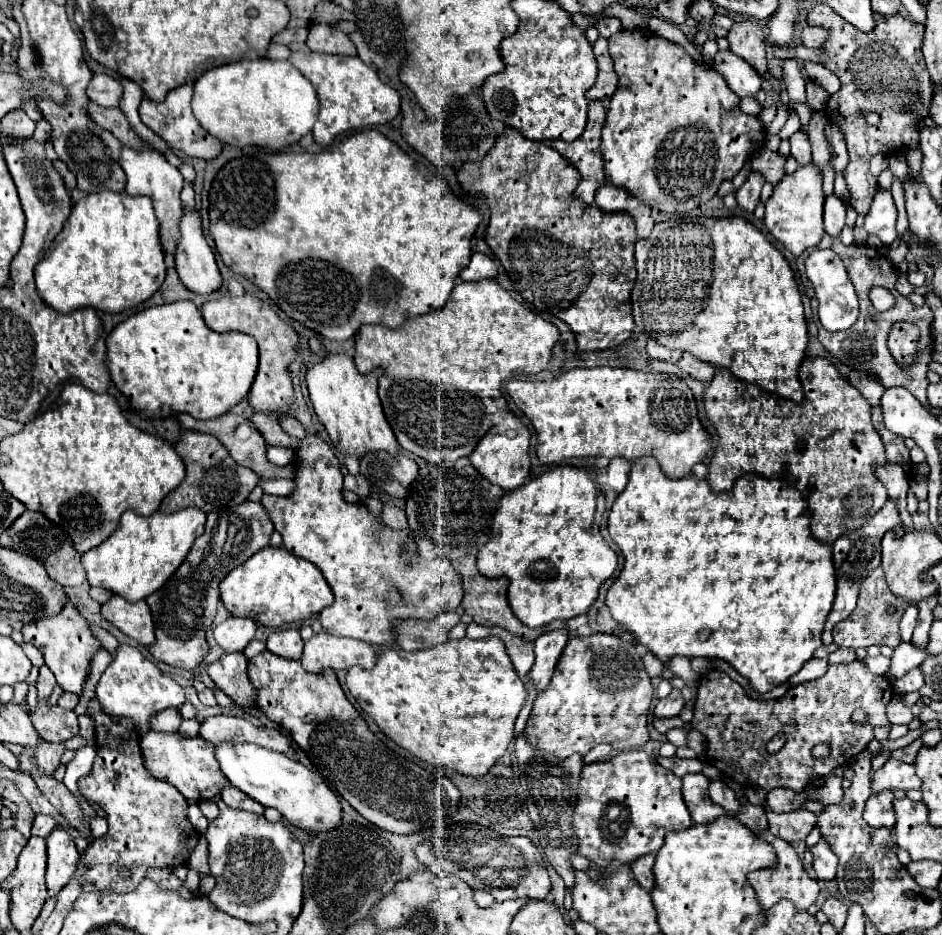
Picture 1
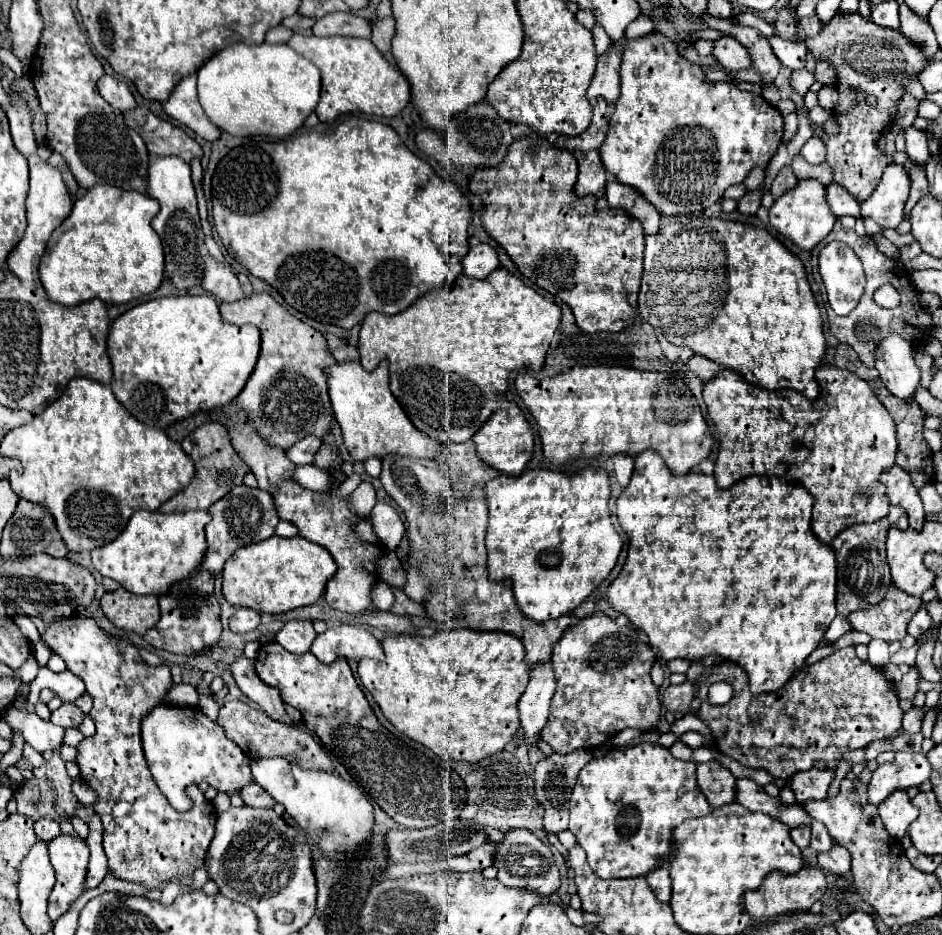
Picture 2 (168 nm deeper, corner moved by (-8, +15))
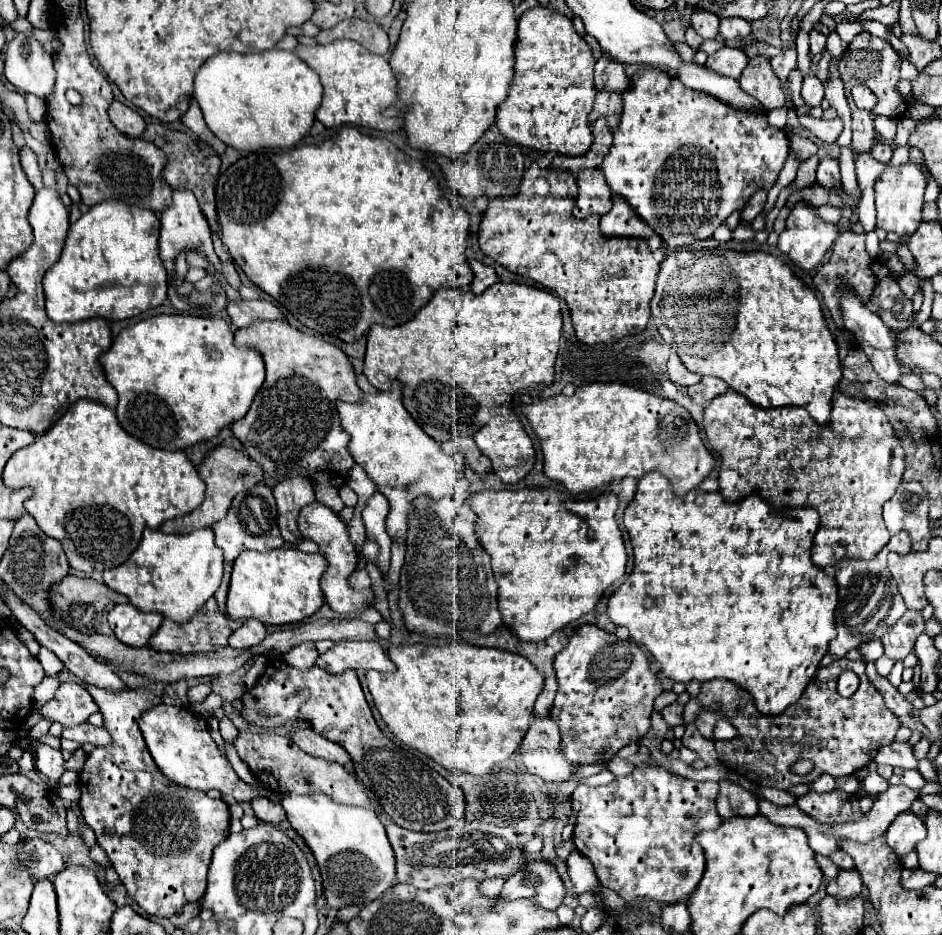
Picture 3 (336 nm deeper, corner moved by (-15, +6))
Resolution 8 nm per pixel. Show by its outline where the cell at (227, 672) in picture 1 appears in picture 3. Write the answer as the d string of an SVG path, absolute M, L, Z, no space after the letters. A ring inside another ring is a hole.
M312 729L296 731L296 733L292 735L292 741L294 741L302 751L306 751L306 753L312 755L312 757L328 759L328 761L332 761L332 763L338 763L338 765L344 765L344 767L352 769L352 759L348 757L348 753L346 753L340 745L336 745L336 743L320 737L318 733L314 733Z

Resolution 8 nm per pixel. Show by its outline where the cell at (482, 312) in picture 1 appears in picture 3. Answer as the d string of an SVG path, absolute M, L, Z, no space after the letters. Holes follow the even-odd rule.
M496 283L490 285L482 295L472 295L470 289L452 289L452 287L442 287L434 293L434 297L428 301L428 305L424 305L424 309L420 309L420 313L416 313L416 317L400 327L382 327L382 325L372 325L372 329L368 331L368 349L366 349L366 359L364 359L364 375L366 379L382 390L383 381L392 381L398 379L402 383L402 393L404 393L404 407L408 409L408 413L414 417L414 421L438 443L454 439L454 437L470 437L478 445L478 449L492 461L492 471L504 481L504 483L518 483L520 479L524 479L532 465L534 465L534 447L530 437L526 435L522 423L518 421L512 409L512 395L524 389L542 389L542 387L550 387L555 377L555 362L558 355L558 341L560 341L560 331L562 331L562 315L560 315L560 305L558 305L558 297L540 289L540 287L532 287L532 285L524 285L524 283Z

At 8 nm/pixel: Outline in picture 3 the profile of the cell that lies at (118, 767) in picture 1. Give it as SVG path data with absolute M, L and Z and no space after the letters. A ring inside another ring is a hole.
M84 683L84 687L98 703L100 713L104 715L104 727L112 735L112 743L108 747L96 747L84 763L84 769L78 779L78 787L82 791L82 797L78 801L82 817L88 823L88 827L96 833L98 845L110 857L112 867L116 869L128 895L148 915L172 917L186 903L198 901L206 893L206 873L212 849L228 837L228 805L222 799L210 799L206 793L200 793L198 789L180 789L180 785L166 783L160 769L156 769L156 763L148 753L146 741L140 735L138 717L150 707L160 705L160 697L150 695L148 689L122 689L112 693L88 683Z

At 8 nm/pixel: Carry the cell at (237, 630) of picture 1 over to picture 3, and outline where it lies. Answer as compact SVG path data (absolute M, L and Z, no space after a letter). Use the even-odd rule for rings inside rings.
M246 619L242 627L230 635L228 645L234 649L248 649L264 641L264 637L266 637L266 627L258 619Z

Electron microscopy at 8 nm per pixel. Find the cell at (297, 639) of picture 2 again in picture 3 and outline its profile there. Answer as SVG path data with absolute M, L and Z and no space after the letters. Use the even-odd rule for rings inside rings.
M304 641L304 643L300 643L300 645L292 647L292 649L290 649L282 659L284 659L288 665L292 665L292 667L296 667L296 669L302 669L302 671L306 671L306 669L314 667L316 657L318 657L318 651L316 651L314 643Z

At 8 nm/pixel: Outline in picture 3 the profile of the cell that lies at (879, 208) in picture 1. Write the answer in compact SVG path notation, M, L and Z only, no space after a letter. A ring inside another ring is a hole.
M908 161L904 165L892 167L888 165L884 173L876 179L876 225L884 231L892 231L900 237L912 235L918 225L922 223L922 205L924 205L924 191L926 191L926 175L924 167Z

